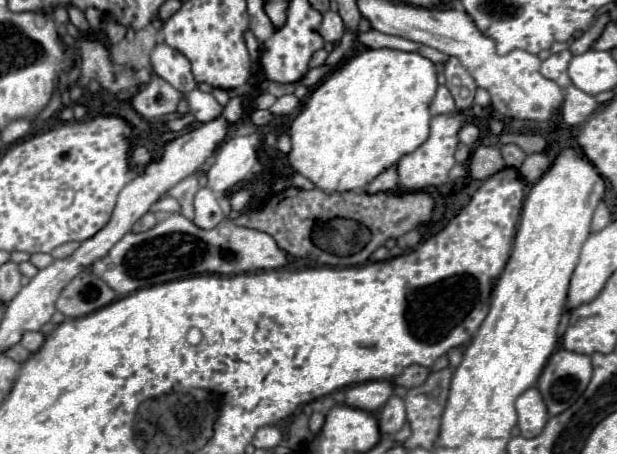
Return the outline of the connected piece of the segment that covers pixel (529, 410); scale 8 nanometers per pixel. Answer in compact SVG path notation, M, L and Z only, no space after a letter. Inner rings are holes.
M535 386L517 398L515 408L517 408L517 416L519 416L519 430L521 430L521 436L525 436L525 438L537 436L549 420L545 402Z

